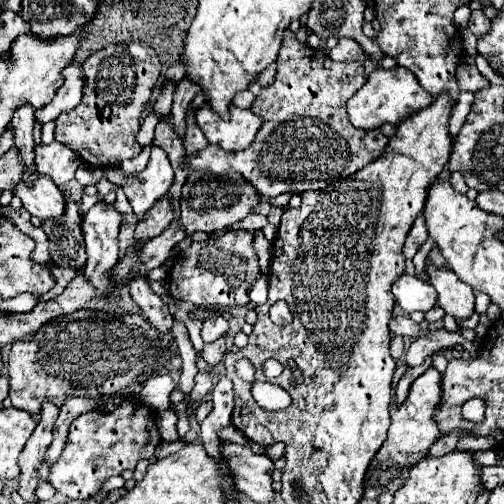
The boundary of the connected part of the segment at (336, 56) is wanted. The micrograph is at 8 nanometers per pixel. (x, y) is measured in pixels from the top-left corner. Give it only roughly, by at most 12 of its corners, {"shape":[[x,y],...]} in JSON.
{"shape":[[339,39],[327,55],[333,61],[367,61],[361,45]]}

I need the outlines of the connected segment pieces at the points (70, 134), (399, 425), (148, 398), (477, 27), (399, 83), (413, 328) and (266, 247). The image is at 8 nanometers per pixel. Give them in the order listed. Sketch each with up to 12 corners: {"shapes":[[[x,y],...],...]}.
{"shapes":[[[109,45],[83,65],[83,99],[55,141],[91,167],[141,153],[161,75],[153,49]],[[427,369],[391,413],[365,499],[395,493],[439,439],[441,375]],[[169,375],[145,383],[141,401],[157,413],[167,411],[175,383]],[[483,11],[471,15],[469,29],[475,37],[489,31],[491,21]],[[403,67],[375,69],[347,101],[357,129],[399,125],[433,99]],[[409,317],[391,321],[391,335],[421,337],[421,325]],[[261,231],[255,235],[255,251],[261,271],[267,275],[271,267],[271,243]]]}

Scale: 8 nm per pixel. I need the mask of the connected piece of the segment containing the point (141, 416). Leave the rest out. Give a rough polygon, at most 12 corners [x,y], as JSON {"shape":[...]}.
{"shape":[[141,401],[71,423],[47,481],[69,499],[151,459],[157,415]]}

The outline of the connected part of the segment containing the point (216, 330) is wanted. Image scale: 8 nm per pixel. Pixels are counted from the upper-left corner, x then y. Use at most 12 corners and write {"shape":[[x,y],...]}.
{"shape":[[221,315],[205,319],[201,337],[213,343],[229,333]]}

